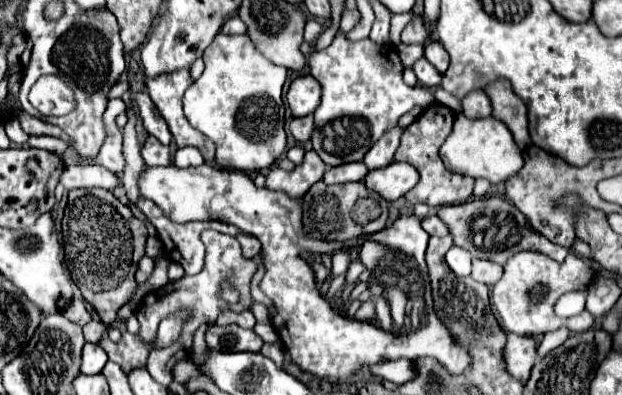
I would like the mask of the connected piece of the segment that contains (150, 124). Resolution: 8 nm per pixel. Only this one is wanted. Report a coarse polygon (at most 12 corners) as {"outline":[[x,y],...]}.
{"outline":[[138,91],[138,111],[146,131],[160,143],[172,139],[148,93]]}

